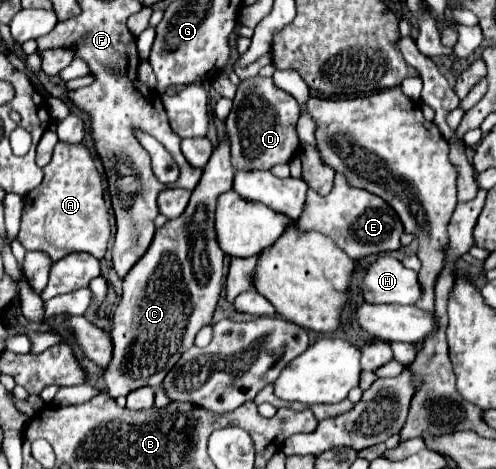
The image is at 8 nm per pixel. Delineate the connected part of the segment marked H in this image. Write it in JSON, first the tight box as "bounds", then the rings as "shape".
{"bounds":[362,254,420,304],"shape":[[[384,254],[372,262],[362,280],[362,298],[370,304],[414,304],[420,298],[420,284],[414,270],[402,266],[400,260]]]}

